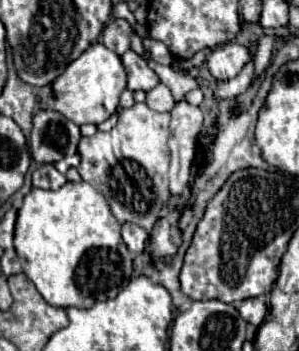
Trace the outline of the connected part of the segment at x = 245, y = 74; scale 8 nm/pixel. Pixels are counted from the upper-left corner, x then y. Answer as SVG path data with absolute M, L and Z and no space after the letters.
M249 61L245 65L245 69L235 77L235 79L227 79L223 83L217 83L215 91L213 91L213 97L217 101L223 101L223 99L233 99L233 97L239 97L241 93L247 91L249 83L251 83L251 77L253 77L253 63Z

